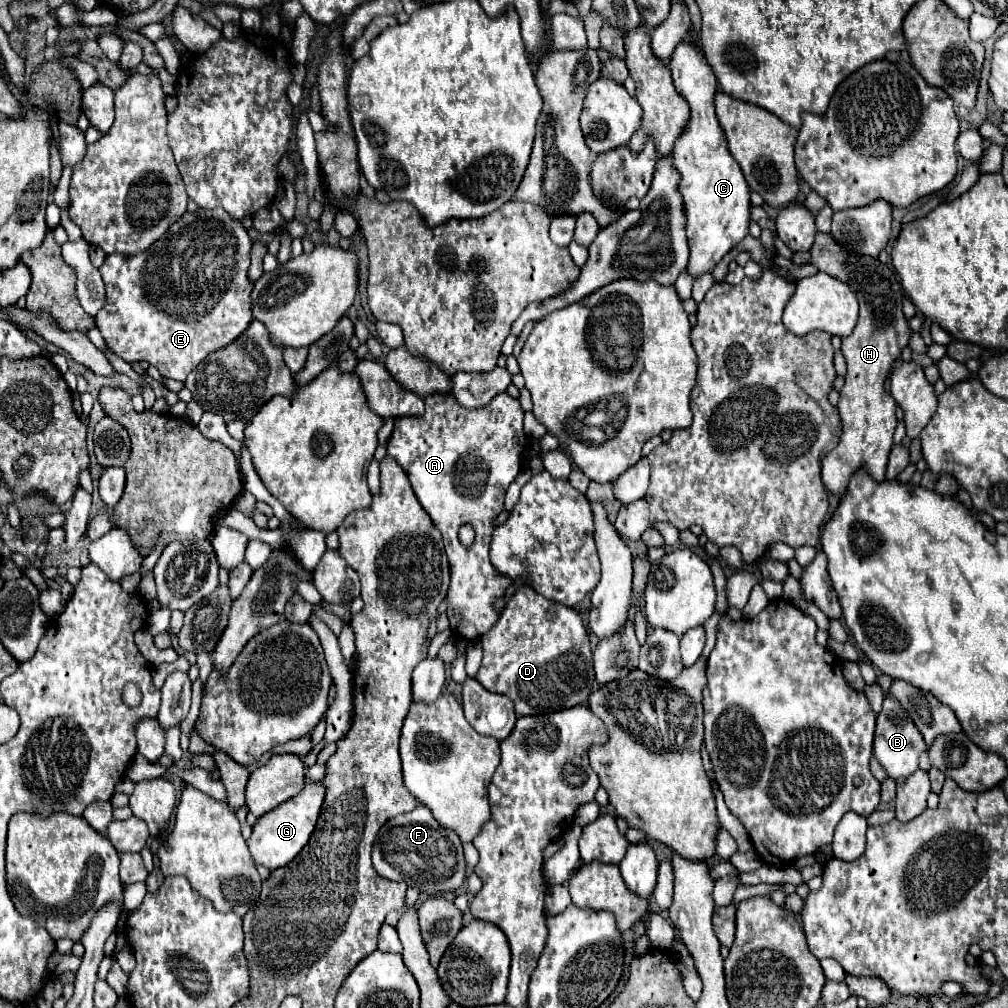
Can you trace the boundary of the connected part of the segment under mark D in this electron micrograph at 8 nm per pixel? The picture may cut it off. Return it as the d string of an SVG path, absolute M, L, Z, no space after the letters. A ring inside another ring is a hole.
M518 587L516 593L508 599L496 625L480 637L480 643L484 649L484 657L476 679L488 691L508 695L514 703L516 715L542 715L588 701L588 695L594 687L592 649L584 623L572 607L554 603L536 593L532 587Z

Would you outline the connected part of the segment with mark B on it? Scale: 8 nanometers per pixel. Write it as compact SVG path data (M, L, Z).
M884 697L882 711L878 713L878 723L876 723L876 737L874 737L874 757L880 761L884 771L888 773L890 779L900 781L910 777L918 769L918 757L926 751L924 737L908 717L908 713L896 703L892 697Z

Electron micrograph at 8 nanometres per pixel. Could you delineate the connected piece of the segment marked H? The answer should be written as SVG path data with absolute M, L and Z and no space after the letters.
M818 231L816 241L810 249L810 265L854 287L860 303L860 319L854 331L848 337L842 337L842 355L846 359L848 373L846 383L840 391L838 411L844 431L838 447L822 459L822 483L830 495L840 497L846 491L850 475L858 469L866 469L866 473L874 481L884 481L886 463L894 443L896 429L896 401L886 391L884 383L892 361L900 357L902 347L906 347L908 343L910 327L902 313L902 287L898 283L898 277L886 263L880 263L878 259L868 255L850 253L830 233Z

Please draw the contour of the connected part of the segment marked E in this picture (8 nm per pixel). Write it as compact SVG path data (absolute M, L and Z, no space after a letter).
M204 211L184 213L148 251L140 255L106 255L100 275L106 285L106 301L96 315L96 327L100 329L108 349L128 363L148 361L154 365L162 377L184 381L188 371L196 367L210 351L216 351L232 339L236 339L252 321L250 313L250 291L252 283L248 279L252 239L242 227L230 219L226 211Z

